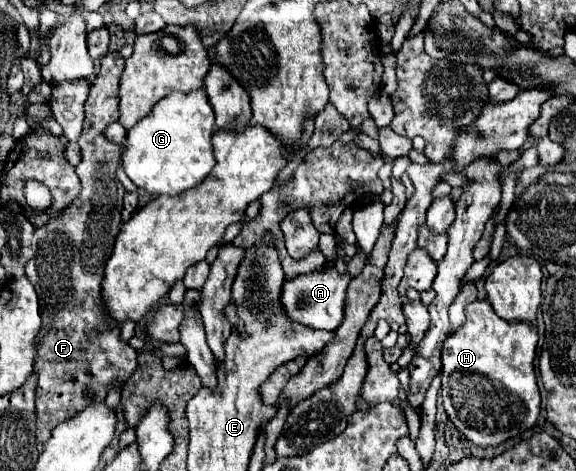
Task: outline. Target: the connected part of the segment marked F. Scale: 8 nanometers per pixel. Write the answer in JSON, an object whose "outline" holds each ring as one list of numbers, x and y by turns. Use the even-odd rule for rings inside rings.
{"outline":[[108,52,108,54,102,58,102,68,100,68,100,72,98,72,98,76,96,76,96,80,94,80,94,84,92,84,92,88,90,88,90,94,88,94,86,104,84,104,84,106,86,106,86,120,84,120,82,134,80,134,80,138,78,138,80,156,82,156,80,164,76,166,76,174,78,174,78,178,80,178,80,182,82,182,80,196,78,196,70,206,66,206,56,218,48,220,48,222,46,222,44,226,40,226,40,228,34,228,32,246,36,248,36,254,34,254,34,258,28,260,28,264,26,264,26,276,28,276,30,282,34,284,34,290,36,290,38,300,40,300,40,316,42,316,42,328,40,328,40,332,38,332,38,336,36,336,36,358,34,358,34,372,36,372,36,376,38,376,38,384,36,384,36,420,54,420,54,426,56,426,56,420,58,420,58,422,60,422,60,420,68,420,68,418,72,418,78,410,86,408,90,402,98,400,100,396,106,396,106,390,108,390,110,386,114,386,114,384,120,382,120,380,128,380,128,376,130,376,132,370,136,368,136,356,138,356,138,352,136,352,132,346,120,342,120,330,118,330,118,328,108,330,108,332,102,332,102,334,94,330,94,328,104,320,104,310,102,310,102,302,100,302,100,280,102,280,102,274,104,274,104,264,106,264,106,260,108,260,110,254,112,254,112,246,114,246,116,234,118,234,120,224,122,224,120,212,122,212,124,186,122,186,120,180,116,178,116,166,118,166,118,160,120,160,120,146,118,146,118,144,110,144,108,140,104,140,104,138,100,136,102,130,104,130,108,124,112,124,112,122,118,120,118,80,120,80,122,68,124,68,124,60,122,60,122,56,120,56,118,52],[86,388,96,388,96,394,94,394,92,398,88,398,88,396,84,394]]}

